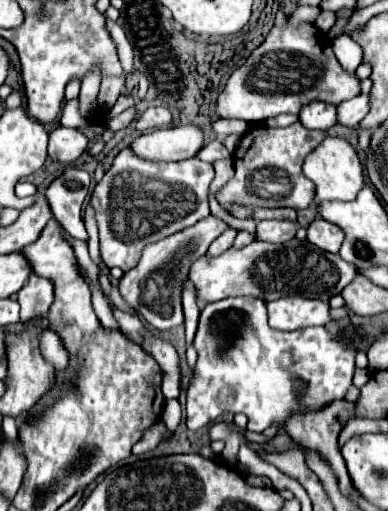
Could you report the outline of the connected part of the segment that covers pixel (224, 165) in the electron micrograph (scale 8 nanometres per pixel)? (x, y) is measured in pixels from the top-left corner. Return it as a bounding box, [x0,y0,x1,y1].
[211,160,235,194]

